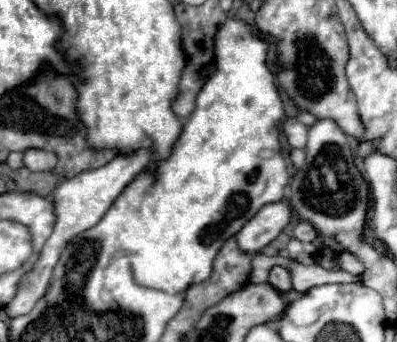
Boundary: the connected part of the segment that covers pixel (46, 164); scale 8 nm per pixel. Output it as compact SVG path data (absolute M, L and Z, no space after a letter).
M29 149L25 151L25 167L31 171L49 171L55 165L55 155L41 151L41 149Z

